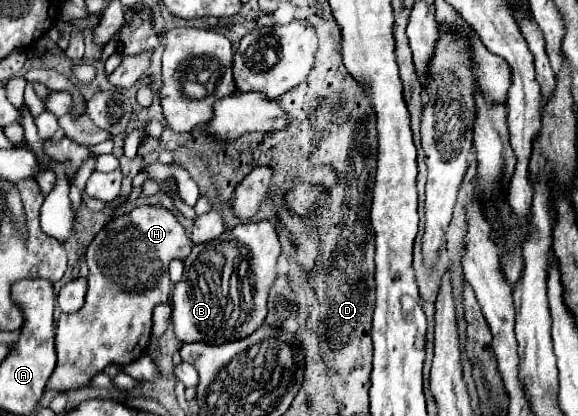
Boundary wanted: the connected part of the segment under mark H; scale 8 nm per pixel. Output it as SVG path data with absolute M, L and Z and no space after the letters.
M143 205L135 207L131 213L117 217L107 223L91 241L87 249L87 267L89 267L89 289L85 305L77 315L59 315L57 321L57 367L47 383L47 389L69 391L83 387L89 379L101 373L107 365L127 365L141 357L151 339L151 315L153 307L167 303L171 295L169 281L169 263L173 259L185 259L191 253L191 239L177 221L177 217L161 205Z

